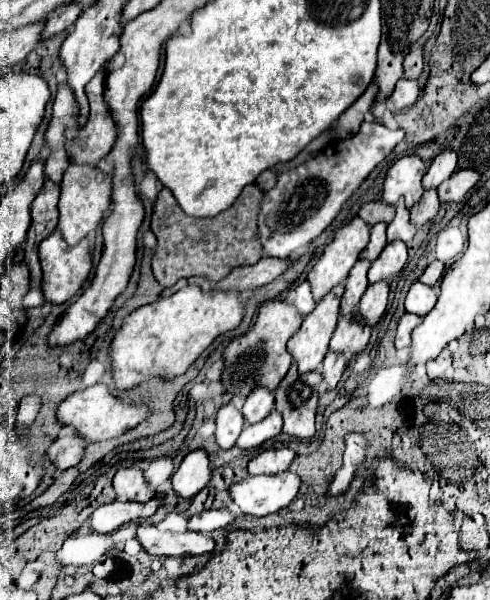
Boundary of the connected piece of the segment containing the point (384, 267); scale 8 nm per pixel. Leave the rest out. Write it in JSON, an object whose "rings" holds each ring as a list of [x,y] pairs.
{"rings":[[[393,241],[391,245],[387,245],[383,249],[383,253],[379,255],[379,259],[375,261],[375,265],[371,265],[369,269],[369,283],[377,283],[377,281],[391,281],[407,263],[407,247],[401,241]]]}

